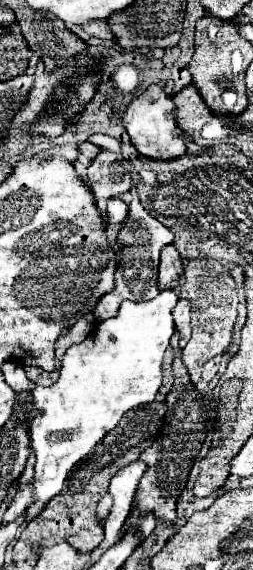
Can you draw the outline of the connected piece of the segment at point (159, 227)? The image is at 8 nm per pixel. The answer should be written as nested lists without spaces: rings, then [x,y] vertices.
[[[131,189],[131,195],[133,201],[131,201],[131,207],[129,207],[129,217],[125,219],[125,225],[123,229],[119,231],[119,237],[117,237],[117,249],[119,249],[119,255],[123,257],[117,273],[115,273],[115,279],[117,279],[117,287],[103,295],[101,301],[97,303],[95,307],[95,315],[99,317],[99,321],[105,321],[109,317],[115,317],[117,311],[119,311],[119,305],[121,301],[129,299],[129,301],[149,301],[153,299],[159,289],[157,289],[157,267],[159,267],[159,251],[173,243],[173,231],[167,229],[163,223],[159,223],[157,219],[153,219],[139,203],[137,199],[137,191]]]

